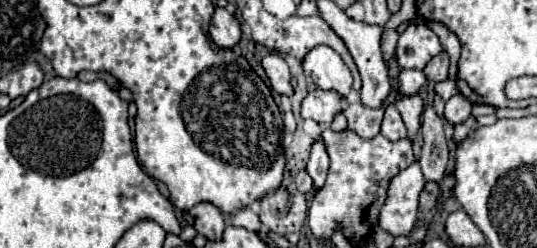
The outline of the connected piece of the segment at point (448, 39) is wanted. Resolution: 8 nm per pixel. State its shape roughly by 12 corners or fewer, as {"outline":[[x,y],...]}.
{"outline":[[440,23],[428,27],[440,37],[450,55],[448,79],[456,79],[456,59],[460,53],[458,37]]}

